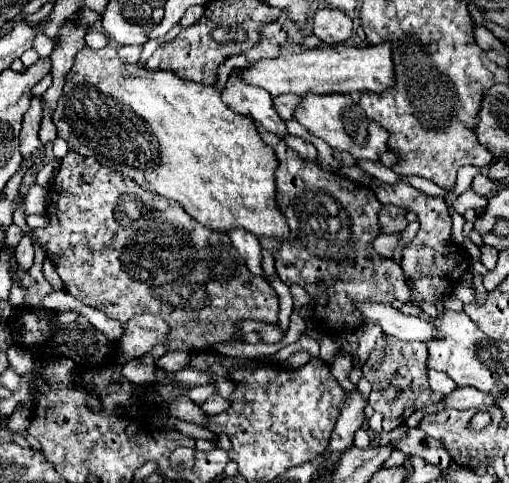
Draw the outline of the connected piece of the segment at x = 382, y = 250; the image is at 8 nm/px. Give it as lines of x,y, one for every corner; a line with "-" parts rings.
391,233
391,235
379,235
373,245
375,245
375,251
383,257
393,257
395,249
399,247
399,241
401,241
401,233

